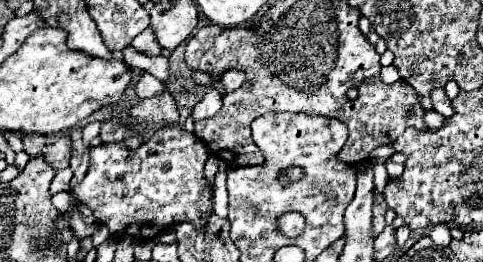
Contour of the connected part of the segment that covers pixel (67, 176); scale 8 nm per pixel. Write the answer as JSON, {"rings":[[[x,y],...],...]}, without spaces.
{"rings":[[[63,168],[55,174],[53,182],[51,182],[51,192],[61,192],[61,190],[69,190],[69,180],[71,180],[71,168]]]}

